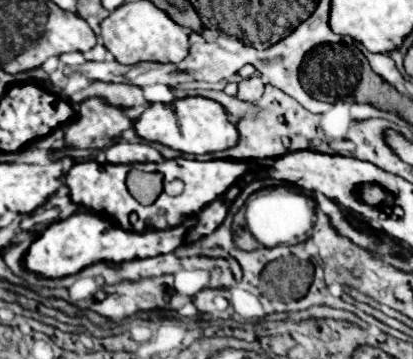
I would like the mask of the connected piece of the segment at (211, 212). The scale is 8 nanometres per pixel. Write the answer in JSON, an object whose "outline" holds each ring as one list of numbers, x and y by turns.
{"outline":[[223,199,207,205,197,217,191,215,187,217,181,225,171,227,171,229,153,229,145,233,137,231,125,231,121,227,113,227,115,223,105,217,97,215,93,211,79,211,67,219,55,221,49,225,29,247,29,253,25,255,25,267,43,275,43,277,67,277,75,275,81,269,107,261,107,263,123,263,123,261,133,261,133,259,147,259,147,257,157,257,175,251,181,245,199,241,201,237,213,233,225,219,225,203]]}

